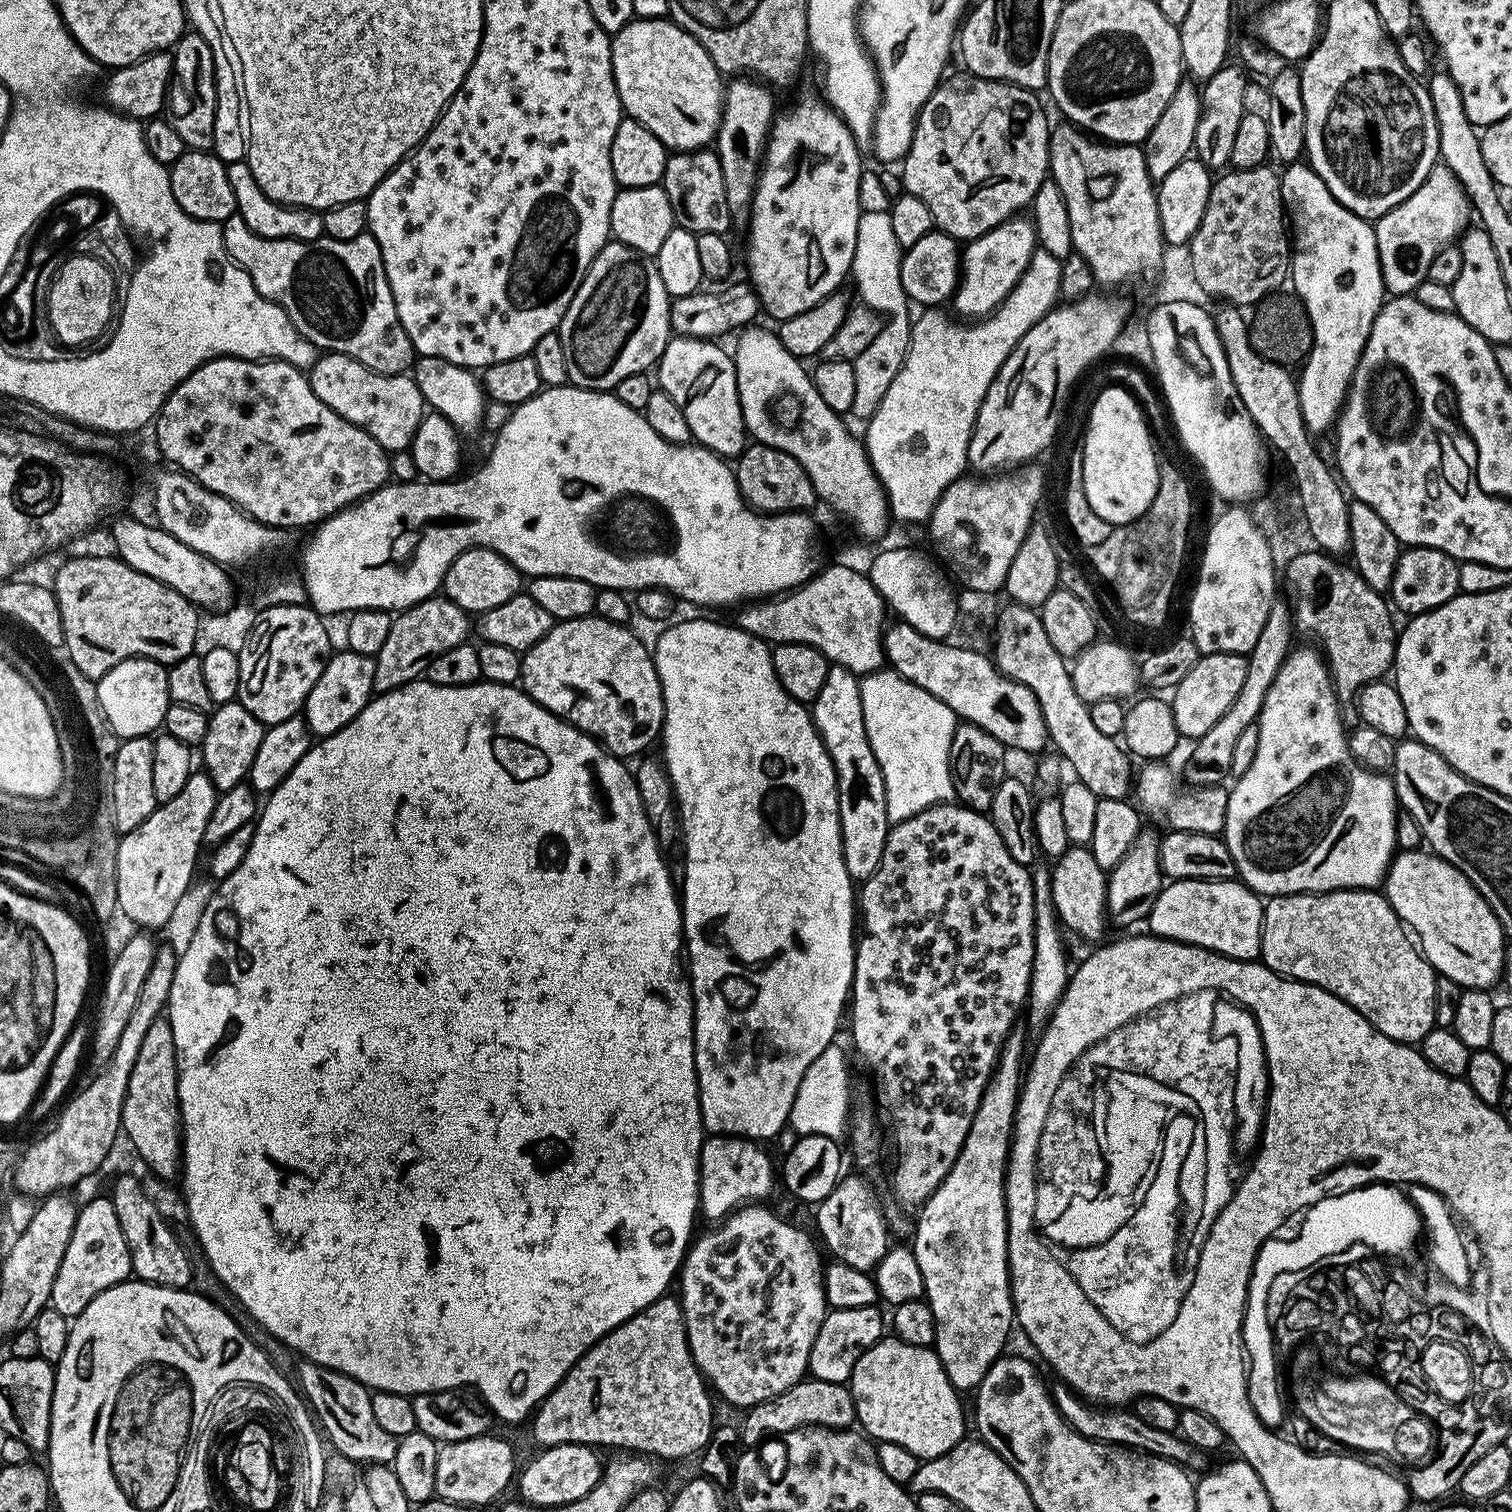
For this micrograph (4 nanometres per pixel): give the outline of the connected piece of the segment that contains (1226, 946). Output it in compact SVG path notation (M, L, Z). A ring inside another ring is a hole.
M1236 878L1231 880L1174 880L1165 883L1161 887L1159 894L1156 895L1154 906L1148 911L1146 917L1147 924L1147 931L1153 936L1161 936L1163 940L1177 940L1183 944L1193 944L1199 948L1205 948L1208 952L1217 952L1219 956L1229 956L1235 960L1255 961L1260 955L1260 935L1262 934L1262 926L1264 925L1264 904L1257 893L1253 892L1247 884Z

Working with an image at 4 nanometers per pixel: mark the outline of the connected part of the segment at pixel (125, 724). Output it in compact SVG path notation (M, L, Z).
M137 656L118 662L99 680L96 686L100 710L108 720L108 727L120 740L152 736L164 723L170 703L168 698L168 668L156 660Z

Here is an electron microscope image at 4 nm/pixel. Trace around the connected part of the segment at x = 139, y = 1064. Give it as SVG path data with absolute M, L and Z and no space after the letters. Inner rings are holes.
M157 1018L146 1030L146 1038L138 1049L134 1070L130 1070L128 1093L120 1119L123 1135L131 1151L159 1180L172 1182L182 1172L182 1129L180 1126L180 1099L178 1098L178 1066L174 1030L167 1019Z

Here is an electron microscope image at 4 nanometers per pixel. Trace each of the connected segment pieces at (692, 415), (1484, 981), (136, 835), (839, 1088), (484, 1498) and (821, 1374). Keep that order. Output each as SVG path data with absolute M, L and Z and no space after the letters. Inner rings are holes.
M671 337L666 346L666 350L660 355L660 359L657 360L656 363L656 371L658 370L658 380L656 376L656 382L659 386L659 389L664 391L674 403L678 405L678 408L682 410L686 422L688 422L688 428L691 430L691 434L693 439L700 444L703 448L708 448L712 452L716 453L718 456L723 456L725 458L736 458L739 457L741 452L747 447L748 444L748 435L747 428L745 426L744 415L741 412L741 402L740 396L737 393L737 372L736 372L736 364L733 355L728 351L728 353L720 346L716 345L715 341L711 339L702 339L702 338L685 338L685 337Z
M1400 850L1392 858L1382 891L1418 941L1424 959L1439 975L1450 978L1464 990L1488 990L1493 987L1491 984L1501 983L1506 947L1504 928L1466 874L1431 851Z
M203 770L193 771L192 777L186 782L186 786L182 786L179 794L174 794L174 798L165 800L157 806L154 814L150 814L150 818L146 818L142 826L121 835L116 855L116 907L141 929L152 930L148 928L162 927L175 914L180 899L187 894L188 887L192 884L192 875L196 872L196 859L199 858L200 848L202 849L204 844L210 814L214 814L217 795L208 773Z
M832 1043L810 1062L810 1070L802 1074L802 1082L798 1082L798 1094L794 1094L794 1106L790 1106L788 1124L796 1133L802 1136L825 1136L831 1140L840 1142L845 1139L850 1128L850 1111L848 1107L852 1104L852 1092L848 1089L848 1056L839 1048L839 1043Z
M495 1434L446 1444L440 1448L436 1475L436 1496L439 1499L483 1506L490 1503L511 1480L513 1483L512 1448Z
M876 1306L833 1308L825 1315L818 1330L818 1338L814 1338L814 1346L810 1346L808 1372L811 1379L839 1384L848 1384L851 1381L854 1366L858 1366L858 1358L862 1358L862 1354L866 1354L866 1350L873 1348L885 1335L886 1316L878 1309Z

